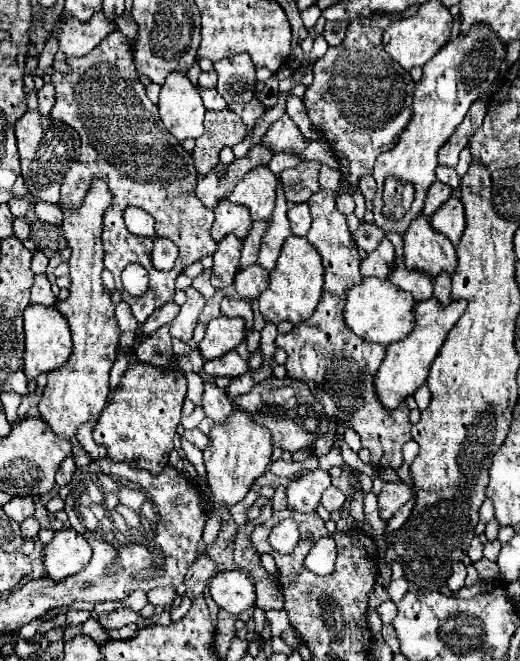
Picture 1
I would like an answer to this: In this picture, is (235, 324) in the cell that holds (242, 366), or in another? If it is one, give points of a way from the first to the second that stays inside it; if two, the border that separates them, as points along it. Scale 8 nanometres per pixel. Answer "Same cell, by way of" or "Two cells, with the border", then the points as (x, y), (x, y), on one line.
Two cells, with the border (206, 361), (217, 359), (219, 356), (221, 356), (221, 354), (226, 354), (230, 351), (235, 350)

